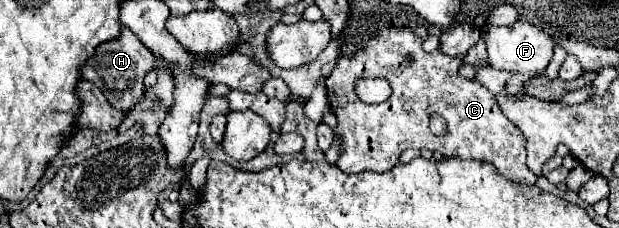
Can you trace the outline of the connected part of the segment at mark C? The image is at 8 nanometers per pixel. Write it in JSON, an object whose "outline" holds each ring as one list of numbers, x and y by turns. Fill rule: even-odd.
{"outline":[[406,27,380,29,380,33,366,41,354,55,338,57,334,71,326,77,330,107,338,117,334,133,342,137,342,153,336,165,344,173,382,173,392,169,398,163,400,153,412,147,440,151,444,157,486,161,506,179,534,185,536,175,526,165,524,135,500,111,488,89,458,75,460,65,460,57,446,57,440,51,426,53,422,49,422,39],[372,77,384,77,392,87,390,99,380,105,360,101,354,91,354,81],[430,113,440,113,446,119,446,135,438,137,430,133]]}

